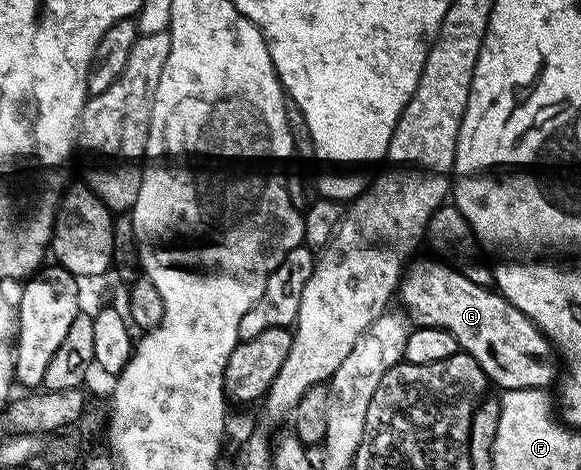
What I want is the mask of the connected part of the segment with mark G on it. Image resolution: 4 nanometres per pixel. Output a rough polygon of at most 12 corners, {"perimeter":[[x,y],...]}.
{"perimeter":[[408,265],[398,305],[500,391],[556,381],[555,348],[498,289]]}

